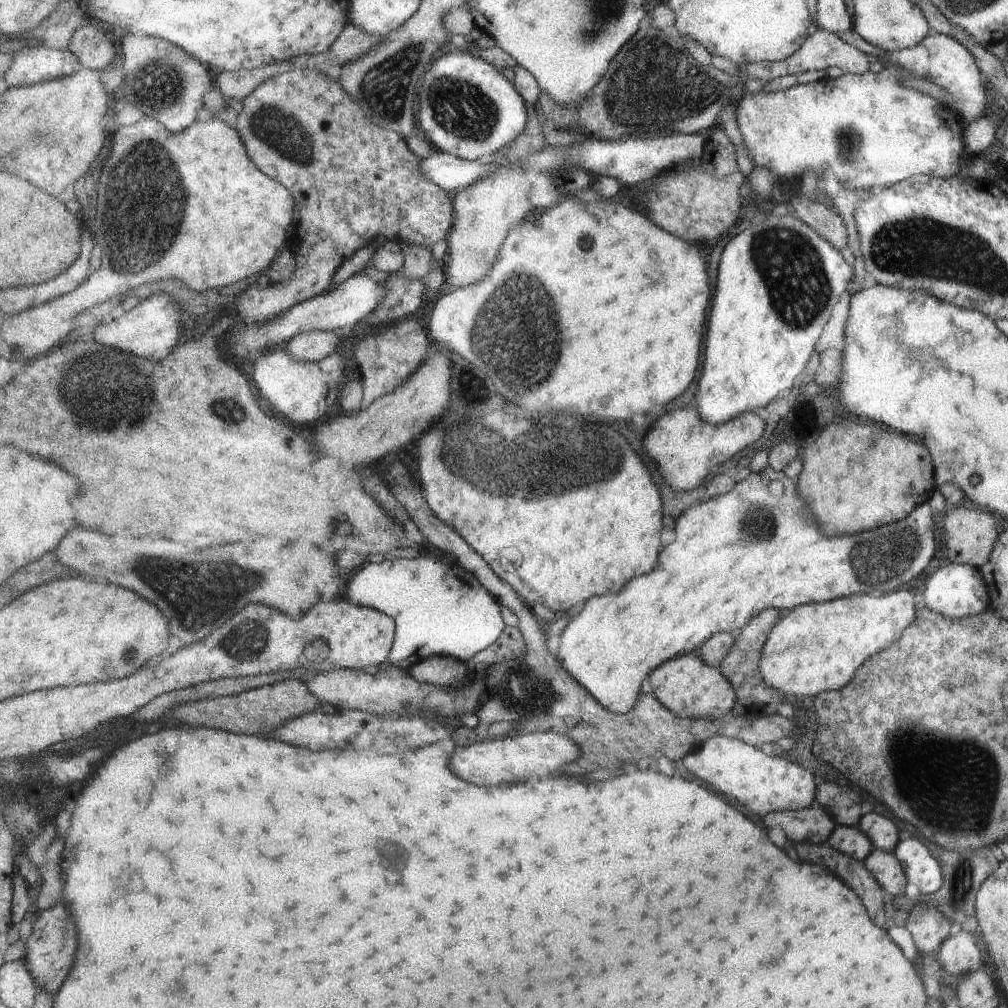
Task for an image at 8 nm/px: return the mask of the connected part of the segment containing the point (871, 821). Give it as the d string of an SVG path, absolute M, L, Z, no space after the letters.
M867 813L860 816L854 827L868 838L873 849L892 853L898 838L896 827L889 821L876 813Z

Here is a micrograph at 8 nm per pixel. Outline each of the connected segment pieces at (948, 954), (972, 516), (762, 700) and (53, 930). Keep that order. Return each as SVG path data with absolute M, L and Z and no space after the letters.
M961 930L953 938L945 939L934 956L940 968L945 968L949 974L977 970L981 966L981 952L973 940L975 938Z
M953 506L943 512L941 518L941 532L943 532L943 546L945 556L953 562L961 565L969 565L978 569L987 559L993 548L995 539L1001 528L997 528L997 518L989 512L981 512L979 507L967 508Z
M778 610L761 611L751 621L748 621L748 624L743 629L735 632L731 654L722 662L719 669L733 685L738 710L744 711L747 708L761 708L761 706L764 706L766 710L772 710L779 702L784 701L780 693L764 683L758 669L761 647L767 638L769 629L772 629L779 619Z
M54 906L41 911L33 922L32 933L25 942L25 947L26 957L23 960L29 972L32 972L39 990L45 990L55 996L67 980L77 952L77 930L67 908Z

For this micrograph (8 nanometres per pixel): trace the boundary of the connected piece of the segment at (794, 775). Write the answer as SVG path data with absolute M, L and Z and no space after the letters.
M717 735L705 741L696 752L688 754L681 763L695 778L713 786L713 790L733 796L733 800L737 798L739 806L755 816L806 809L814 801L816 784L809 771L775 755L765 756L761 749L742 743L741 739Z

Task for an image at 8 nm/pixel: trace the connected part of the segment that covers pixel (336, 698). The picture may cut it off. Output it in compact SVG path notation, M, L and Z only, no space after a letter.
M506 626L499 640L467 662L467 680L463 688L445 688L419 682L406 670L391 664L378 670L335 669L327 673L306 678L308 687L322 701L333 704L340 710L365 711L378 717L397 713L412 716L415 710L438 710L439 718L459 718L463 714L477 714L481 704L487 700L487 670L503 660L513 660L513 656L526 656L524 634L518 627Z

